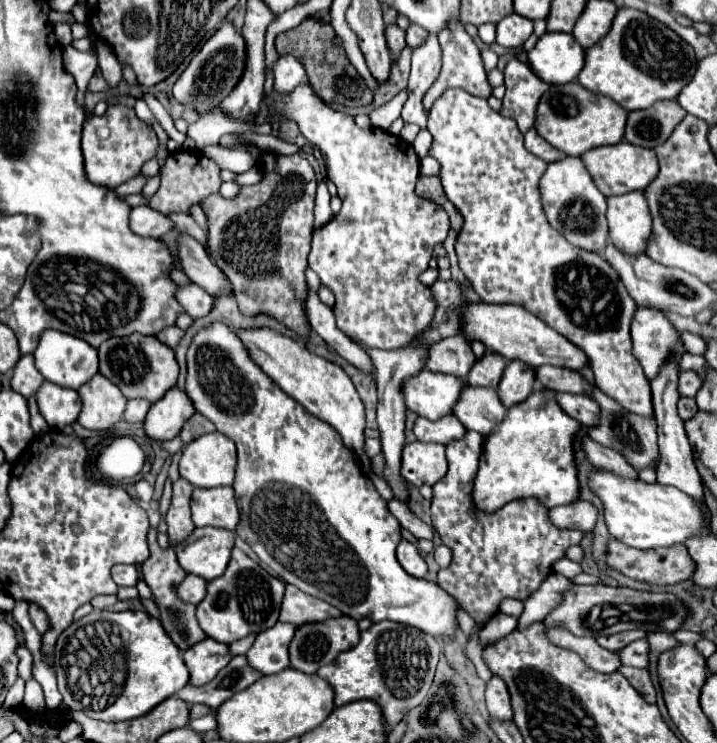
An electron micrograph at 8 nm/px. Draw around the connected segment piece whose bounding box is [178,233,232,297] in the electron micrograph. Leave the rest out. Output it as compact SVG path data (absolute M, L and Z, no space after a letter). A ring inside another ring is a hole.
M182 233L178 253L180 253L184 273L196 285L206 289L212 297L224 297L224 295L232 293L232 287L230 287L230 281L226 279L226 275L222 275L222 271L214 265L214 261L206 253L206 249L194 237Z

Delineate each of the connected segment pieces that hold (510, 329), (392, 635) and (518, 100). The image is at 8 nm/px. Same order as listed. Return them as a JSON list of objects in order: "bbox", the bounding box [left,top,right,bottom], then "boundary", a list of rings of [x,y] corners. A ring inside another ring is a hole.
[{"bbox":[462,303,590,371],"boundary":[[[468,303],[462,309],[462,321],[464,321],[466,339],[482,341],[488,351],[500,353],[508,361],[520,359],[530,367],[554,365],[554,367],[566,367],[566,369],[574,369],[574,371],[588,367],[588,363],[590,363],[590,359],[582,353],[580,347],[570,343],[566,337],[562,337],[558,331],[548,327],[542,319],[538,319],[534,313],[526,311],[520,305]]]},{"bbox":[318,621,440,727],"boundary":[[[380,621],[360,633],[360,643],[354,649],[338,655],[334,663],[320,667],[318,675],[332,685],[336,707],[370,699],[380,705],[384,721],[394,727],[428,695],[440,649],[440,643],[428,633],[394,621]]]},{"bbox":[500,57,550,133],"boundary":[[[516,57],[510,59],[510,63],[504,69],[504,105],[500,109],[500,115],[512,117],[518,123],[518,129],[526,133],[534,125],[536,117],[536,105],[542,97],[542,93],[550,87],[542,79],[538,79],[532,69],[524,63],[520,63]]]}]

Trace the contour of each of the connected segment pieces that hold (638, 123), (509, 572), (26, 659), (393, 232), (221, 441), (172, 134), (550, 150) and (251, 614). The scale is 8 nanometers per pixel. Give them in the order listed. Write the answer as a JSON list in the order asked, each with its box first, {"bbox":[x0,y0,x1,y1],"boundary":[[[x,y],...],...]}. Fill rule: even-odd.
[{"bbox":[624,101,686,149],"boundary":[[[658,101],[648,109],[630,111],[624,139],[632,145],[652,149],[668,139],[684,115],[686,111],[676,101]]]},{"bbox":[432,431,586,625],"boundary":[[[468,431],[464,439],[446,445],[448,473],[440,479],[440,483],[434,485],[432,527],[438,531],[442,543],[452,549],[452,563],[446,569],[438,571],[438,585],[442,585],[442,589],[446,589],[476,623],[484,625],[500,611],[502,599],[512,597],[518,601],[526,601],[542,585],[542,581],[546,581],[546,577],[552,575],[552,565],[566,557],[566,549],[578,545],[586,537],[586,533],[576,529],[560,529],[552,525],[548,517],[548,507],[544,507],[538,499],[532,497],[510,501],[494,513],[484,513],[476,509],[472,501],[472,485],[478,473],[480,453],[482,435],[478,435],[476,431]]]},{"bbox":[18,647,34,681],"boundary":[[[18,647],[20,649],[20,665],[18,665],[18,671],[20,671],[20,677],[30,681],[34,679],[34,657],[32,653],[26,649],[26,647]]]},{"bbox":[272,83,450,349],"boundary":[[[308,83],[296,87],[288,97],[280,97],[276,93],[272,93],[272,97],[276,99],[278,111],[294,119],[302,135],[320,149],[326,163],[326,175],[338,187],[338,197],[342,199],[340,213],[334,215],[324,227],[314,229],[312,251],[308,257],[310,269],[316,271],[320,283],[336,297],[334,315],[338,329],[346,337],[360,341],[364,347],[398,349],[408,345],[432,323],[436,299],[432,289],[420,281],[420,275],[428,269],[434,245],[442,243],[450,231],[446,211],[438,203],[414,193],[420,159],[412,143],[384,129],[360,129],[354,123],[354,117],[334,111],[318,99]]]},{"bbox":[180,431,236,487],"boundary":[[[214,431],[186,445],[180,457],[180,477],[194,487],[232,485],[236,475],[236,445]]]},{"bbox":[142,93,186,143],"boundary":[[[145,93],[142,98],[147,103],[155,118],[160,122],[167,135],[173,140],[175,140],[177,143],[178,141],[180,141],[180,137],[184,135],[185,141],[186,134],[179,132],[175,128],[173,120],[169,116],[165,108],[162,106],[162,104],[153,95],[149,93]]]},{"bbox":[524,129,566,163],"boundary":[[[530,129],[530,131],[524,135],[524,147],[526,147],[532,155],[544,159],[546,163],[554,163],[554,161],[560,161],[560,159],[566,157],[562,151],[554,149],[550,143],[546,143],[534,129]]]},{"bbox":[198,547,284,643],"boundary":[[[234,547],[230,565],[218,579],[208,583],[206,599],[198,603],[198,623],[202,625],[208,637],[220,643],[234,643],[250,633],[266,631],[278,621],[284,587],[284,581],[272,577],[244,551]]]}]

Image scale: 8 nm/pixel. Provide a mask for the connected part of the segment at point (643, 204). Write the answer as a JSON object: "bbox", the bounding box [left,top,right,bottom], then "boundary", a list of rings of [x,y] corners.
{"bbox":[606,191,652,255],"boundary":[[[632,191],[618,197],[608,197],[606,211],[610,241],[626,255],[646,253],[652,235],[652,215],[644,191]]]}

